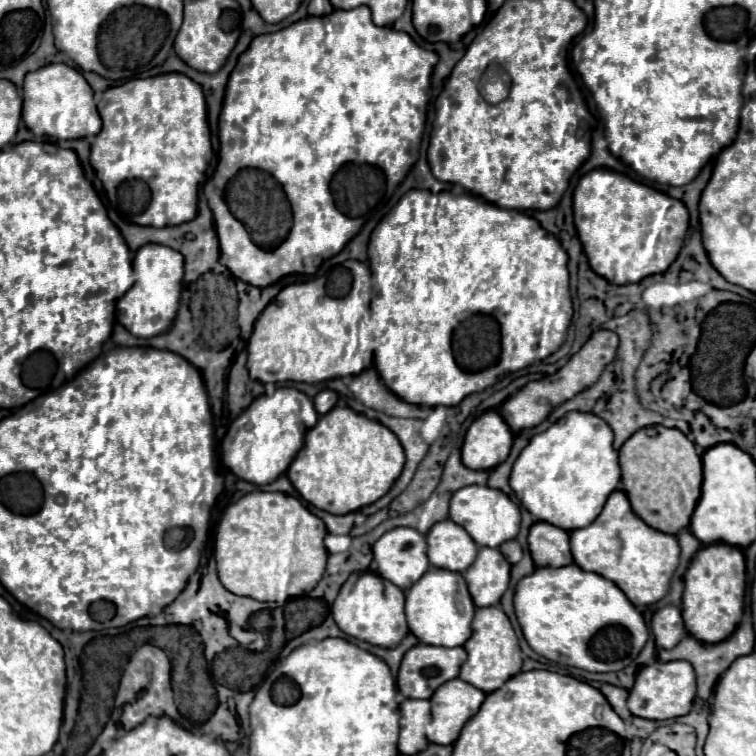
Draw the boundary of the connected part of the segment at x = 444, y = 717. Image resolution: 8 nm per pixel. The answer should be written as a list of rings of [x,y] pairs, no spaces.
[[[453,678],[445,684],[441,684],[433,696],[429,699],[406,699],[406,700],[429,700],[431,702],[431,710],[429,710],[429,724],[425,726],[425,738],[430,743],[435,744],[453,744],[459,738],[459,732],[463,728],[463,724],[477,714],[479,706],[485,700],[485,692],[481,692],[479,688],[467,684],[461,678]]]

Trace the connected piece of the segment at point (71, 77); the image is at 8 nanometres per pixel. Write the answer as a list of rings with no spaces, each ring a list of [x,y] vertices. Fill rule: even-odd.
[[[47,64],[25,76],[23,122],[33,134],[47,134],[59,140],[87,138],[101,130],[101,118],[95,108],[91,86],[75,68],[67,64]]]

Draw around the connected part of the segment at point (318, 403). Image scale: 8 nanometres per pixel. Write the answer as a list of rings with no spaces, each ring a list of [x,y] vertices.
[[[321,390],[315,398],[313,398],[313,402],[315,402],[315,410],[319,412],[319,414],[327,414],[335,404],[337,404],[337,392],[333,392],[333,390]]]

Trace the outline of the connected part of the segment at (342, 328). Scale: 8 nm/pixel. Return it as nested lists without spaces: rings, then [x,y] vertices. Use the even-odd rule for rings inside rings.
[[[353,260],[353,270],[359,270],[359,274],[355,274],[353,286],[345,298],[327,296],[323,276],[301,282],[301,284],[289,284],[277,294],[277,298],[273,298],[273,302],[257,318],[253,334],[249,338],[247,368],[253,380],[259,380],[263,384],[269,384],[269,382],[275,384],[275,382],[287,382],[287,380],[317,384],[331,378],[359,374],[371,364],[371,356],[365,356],[359,346],[359,320],[369,308],[371,270],[367,268],[367,264],[359,260]]]

